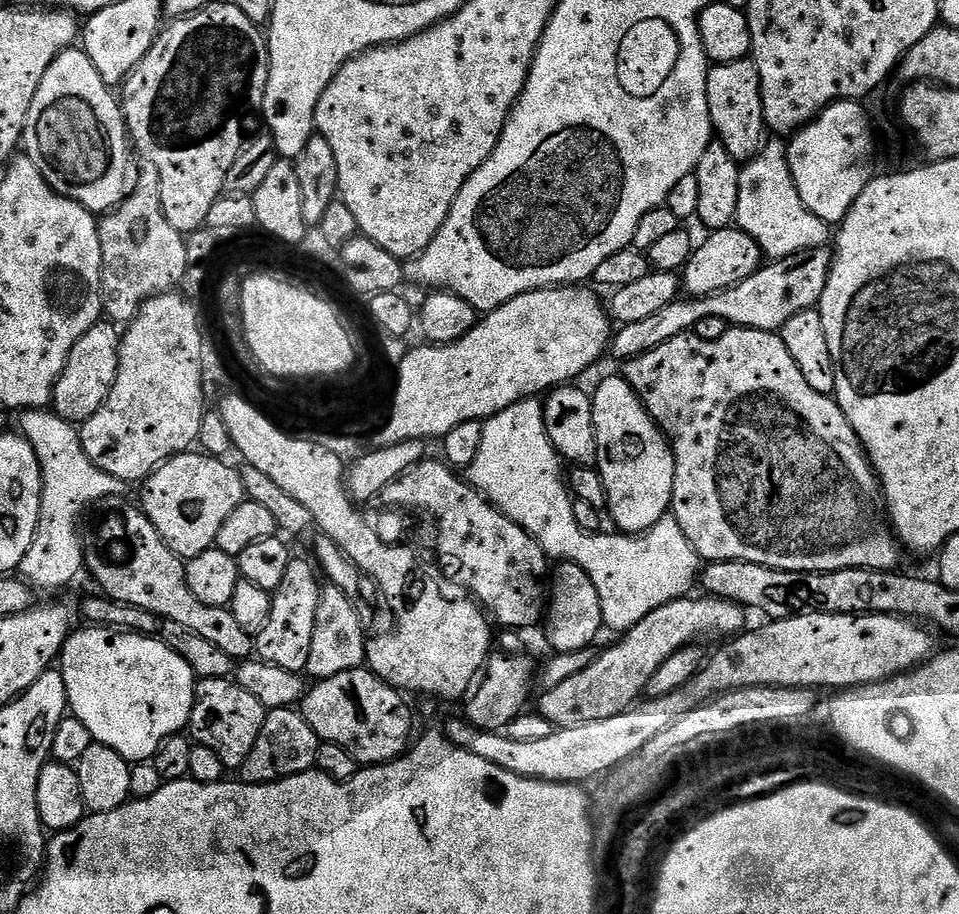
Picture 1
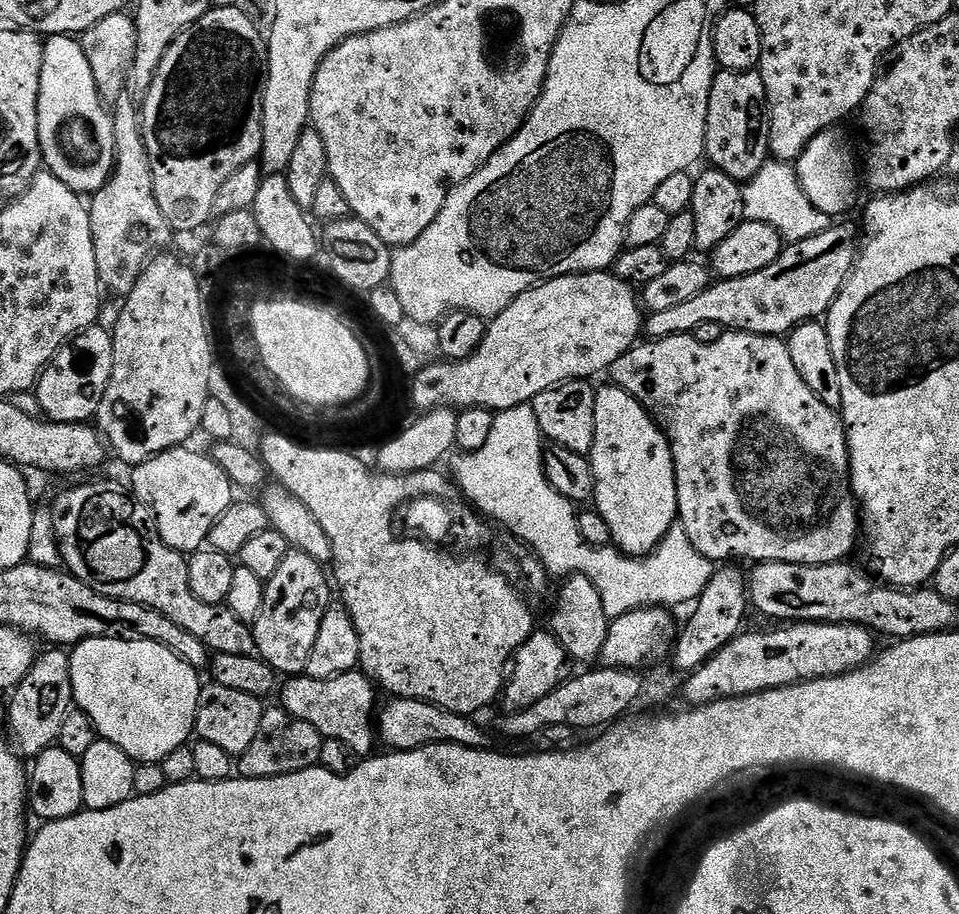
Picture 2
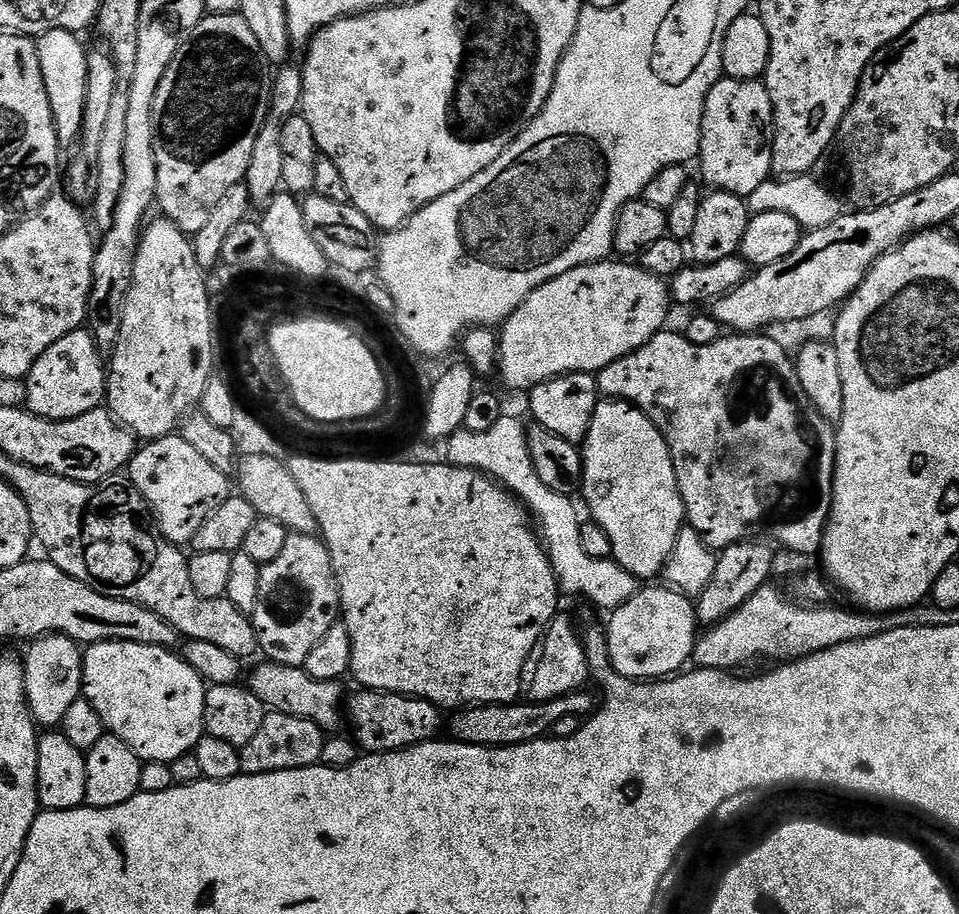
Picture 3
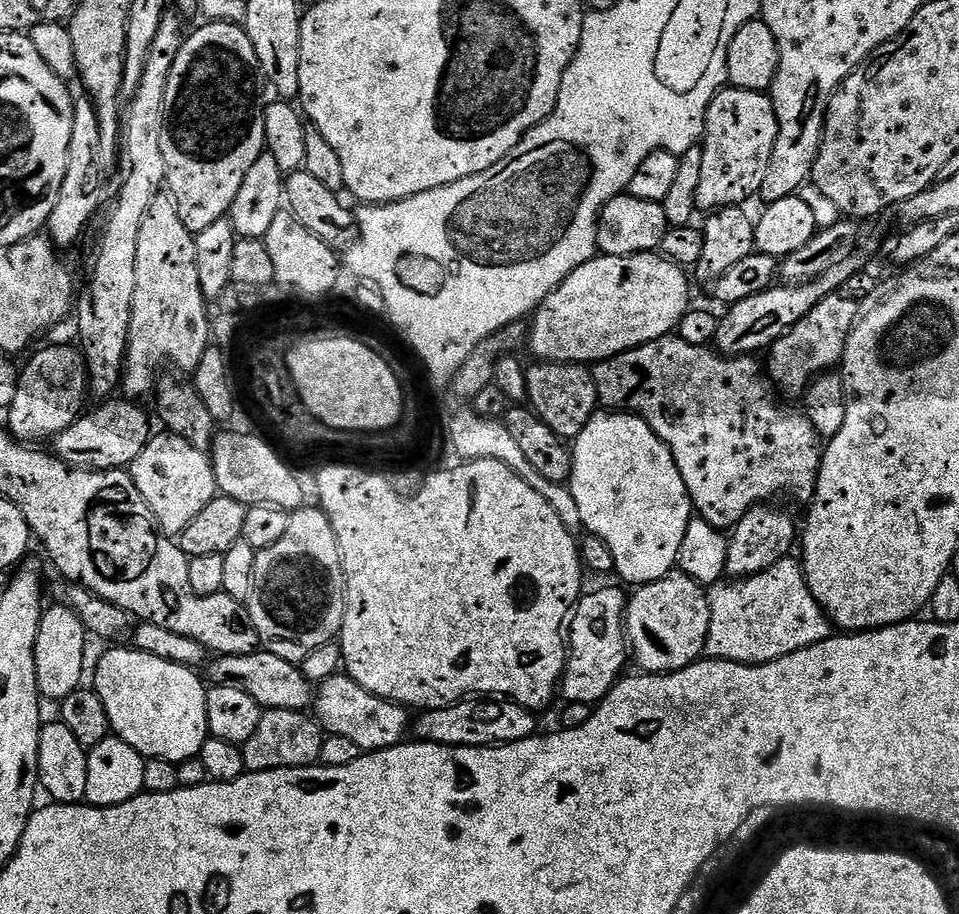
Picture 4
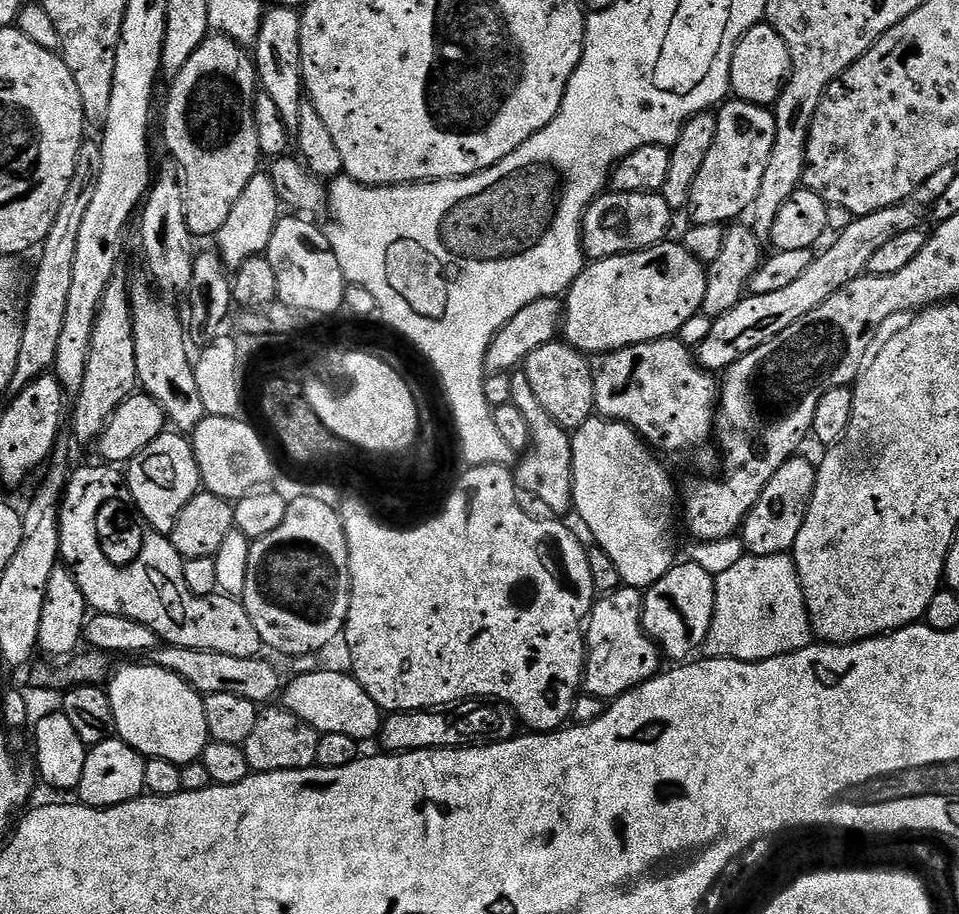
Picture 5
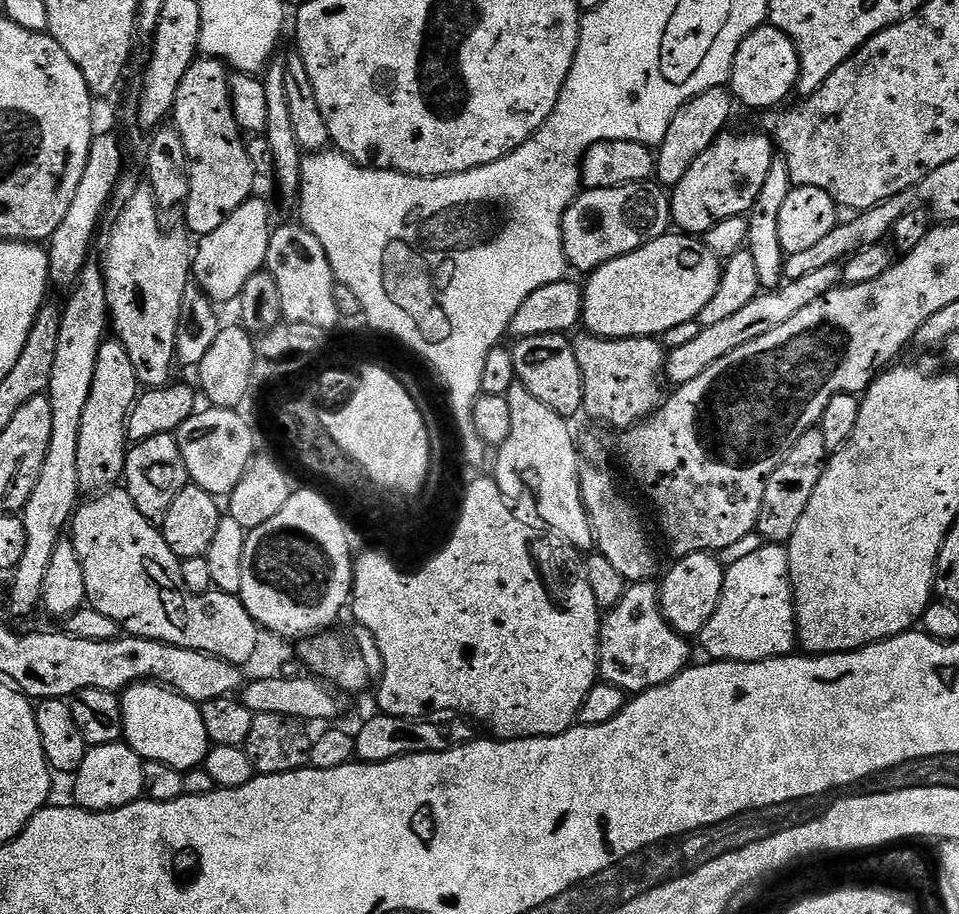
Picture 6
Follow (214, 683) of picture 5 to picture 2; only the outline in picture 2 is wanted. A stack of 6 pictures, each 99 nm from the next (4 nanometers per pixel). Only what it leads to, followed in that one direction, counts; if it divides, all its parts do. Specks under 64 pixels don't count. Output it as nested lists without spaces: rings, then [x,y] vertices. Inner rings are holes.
[[[360,670],[338,674],[325,680],[301,674],[283,681],[278,692],[278,704],[294,714],[294,718],[310,722],[310,726],[321,732],[325,740],[346,742],[346,746],[354,750],[356,757],[368,758],[373,755],[372,747],[377,747],[378,744],[378,728],[374,723],[378,712],[376,692],[378,693],[377,685]]]

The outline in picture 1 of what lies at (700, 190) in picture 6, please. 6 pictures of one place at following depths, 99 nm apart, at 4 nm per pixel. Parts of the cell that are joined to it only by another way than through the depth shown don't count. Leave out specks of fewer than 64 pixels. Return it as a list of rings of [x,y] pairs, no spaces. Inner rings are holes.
[[[749,58],[709,67],[706,98],[715,139],[726,146],[726,150],[737,162],[753,160],[766,143],[762,86],[756,63]]]

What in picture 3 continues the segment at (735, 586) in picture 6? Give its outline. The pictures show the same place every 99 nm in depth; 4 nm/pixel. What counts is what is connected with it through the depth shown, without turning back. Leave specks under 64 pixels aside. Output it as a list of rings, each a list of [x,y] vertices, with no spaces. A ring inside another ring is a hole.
[[[767,584],[758,589],[754,595],[746,600],[734,612],[726,617],[723,622],[713,625],[704,635],[697,639],[696,649],[692,652],[692,662],[695,667],[706,669],[718,669],[720,671],[731,671],[740,664],[746,664],[758,658],[778,658],[777,660],[799,659],[810,653],[820,652],[823,649],[842,646],[842,642],[854,642],[874,638],[883,632],[898,630],[905,627],[905,617],[899,612],[887,614],[865,614],[860,610],[847,612],[844,608],[832,608],[833,606],[805,606],[801,603],[786,600],[773,585]]]

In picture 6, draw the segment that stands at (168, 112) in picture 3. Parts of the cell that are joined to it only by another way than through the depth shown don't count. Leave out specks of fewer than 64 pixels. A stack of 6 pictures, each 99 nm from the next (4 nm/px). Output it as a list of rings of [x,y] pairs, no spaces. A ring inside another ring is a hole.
[[[197,58],[190,66],[190,70],[186,70],[186,78],[182,78],[182,86],[178,86],[178,98],[170,113],[171,123],[178,130],[182,138],[182,146],[186,146],[188,155],[190,190],[182,213],[184,212],[184,220],[196,238],[214,234],[214,230],[218,230],[218,226],[222,226],[222,222],[226,222],[226,218],[230,218],[230,214],[238,210],[238,206],[253,199],[252,187],[258,183],[256,171],[250,162],[248,145],[242,139],[240,127],[234,118],[229,79],[230,72],[224,61],[215,58]]]

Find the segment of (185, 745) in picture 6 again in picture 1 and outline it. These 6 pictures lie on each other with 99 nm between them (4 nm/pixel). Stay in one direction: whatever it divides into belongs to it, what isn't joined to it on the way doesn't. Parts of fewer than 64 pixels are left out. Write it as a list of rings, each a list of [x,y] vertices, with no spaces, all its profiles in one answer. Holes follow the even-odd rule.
[[[84,626],[84,629],[73,631],[69,635],[68,640],[64,644],[64,649],[60,651],[58,657],[58,671],[62,674],[62,678],[66,682],[66,694],[68,695],[68,707],[71,715],[75,719],[82,722],[82,726],[86,726],[86,730],[90,730],[93,741],[102,746],[110,746],[110,750],[114,750],[129,762],[148,762],[156,755],[157,750],[162,746],[162,742],[166,742],[166,738],[183,733],[188,728],[188,719],[192,713],[194,706],[194,694],[196,693],[196,685],[198,677],[192,668],[178,654],[174,654],[174,650],[170,650],[162,642],[153,640],[151,636],[141,636],[139,634],[125,634],[120,630],[113,630],[103,626]]]

